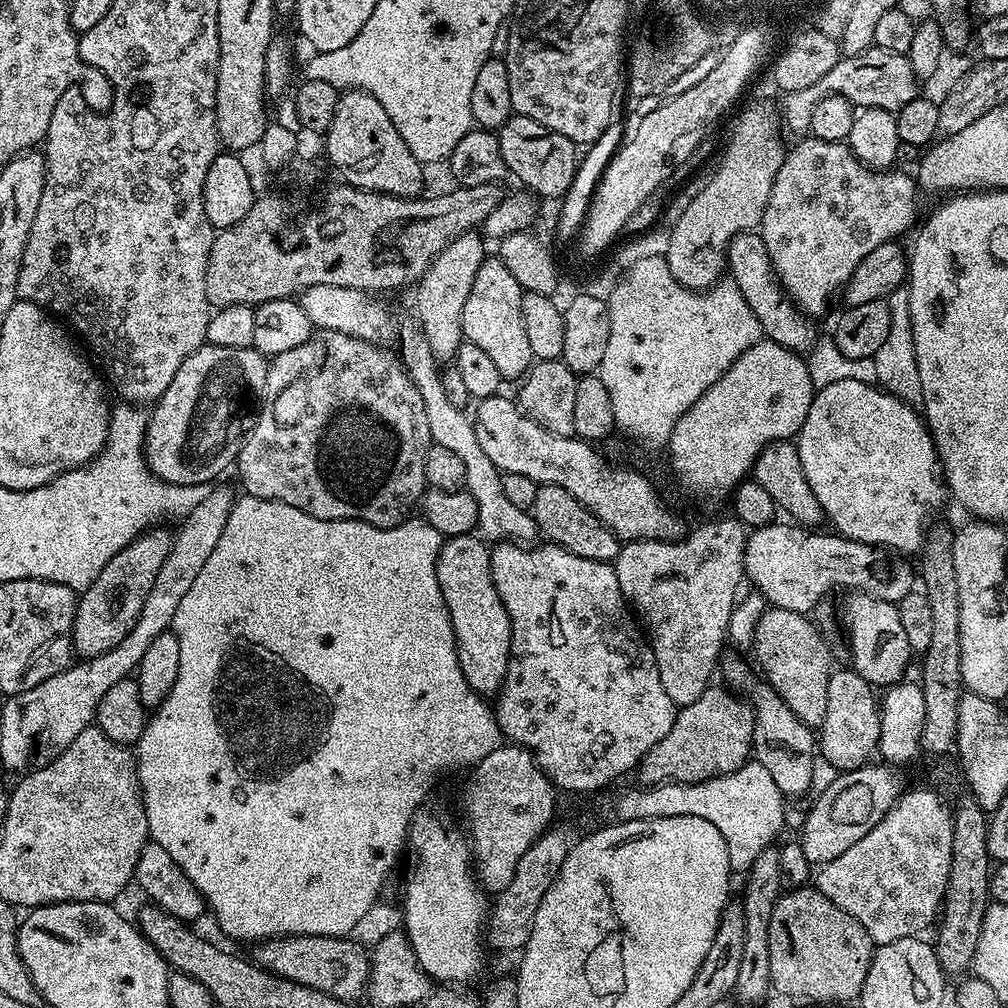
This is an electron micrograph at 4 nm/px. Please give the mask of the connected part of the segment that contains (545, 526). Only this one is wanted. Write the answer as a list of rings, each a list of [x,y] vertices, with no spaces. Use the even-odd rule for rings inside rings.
[[[541,484],[534,494],[534,502],[530,509],[531,516],[539,528],[539,535],[545,541],[562,546],[570,550],[570,554],[578,554],[582,558],[612,562],[619,554],[622,541],[601,522],[595,514],[570,490],[562,490],[562,486]]]

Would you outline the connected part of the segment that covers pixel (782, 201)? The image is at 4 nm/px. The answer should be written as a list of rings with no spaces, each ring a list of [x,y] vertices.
[[[804,138],[801,144],[796,145],[785,155],[782,166],[778,170],[778,174],[772,183],[770,190],[770,198],[766,202],[766,210],[760,219],[760,227],[758,233],[765,242],[766,250],[769,252],[769,260],[772,263],[773,270],[781,287],[787,293],[788,299],[798,307],[806,317],[817,318],[828,308],[828,303],[832,300],[832,295],[839,293],[844,285],[848,283],[848,279],[854,274],[854,270],[858,270],[858,262],[862,262],[862,258],[866,258],[866,254],[870,254],[870,250],[874,250],[874,246],[882,246],[886,242],[900,238],[900,235],[911,226],[915,225],[916,211],[919,210],[920,204],[916,201],[916,192],[918,193],[918,184],[911,175],[908,176],[904,172],[896,172],[897,170],[877,170],[868,168],[864,163],[852,153],[852,149],[847,143],[839,140],[818,140],[815,138]]]

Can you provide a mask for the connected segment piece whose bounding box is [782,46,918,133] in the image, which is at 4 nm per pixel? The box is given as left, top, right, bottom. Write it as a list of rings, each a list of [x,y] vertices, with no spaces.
[[[873,46],[862,54],[841,57],[829,73],[824,74],[813,85],[806,86],[806,90],[783,93],[782,124],[785,129],[789,128],[792,132],[807,133],[810,129],[810,114],[814,114],[814,106],[828,96],[844,97],[853,107],[859,109],[886,109],[894,114],[906,103],[916,99],[918,95],[916,87],[918,81],[907,55]]]

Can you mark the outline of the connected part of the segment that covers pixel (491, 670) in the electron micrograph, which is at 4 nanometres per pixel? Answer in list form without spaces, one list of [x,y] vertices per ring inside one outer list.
[[[479,535],[450,536],[441,543],[440,553],[436,559],[438,586],[442,590],[442,598],[446,602],[446,610],[450,614],[450,622],[456,635],[456,653],[462,674],[466,682],[477,696],[492,698],[499,693],[504,683],[504,671],[508,665],[512,631],[510,618],[506,614],[506,606],[498,598],[498,590],[492,581],[492,553],[489,545]]]

